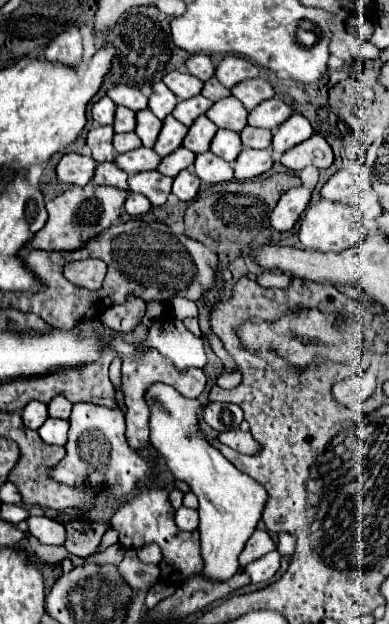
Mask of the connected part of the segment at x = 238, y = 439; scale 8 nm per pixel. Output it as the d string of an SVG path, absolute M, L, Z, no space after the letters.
M226 431L226 433L220 433L218 435L218 441L228 445L230 449L236 449L244 455L252 455L260 449L260 445L252 439L250 433L244 433L244 431Z

